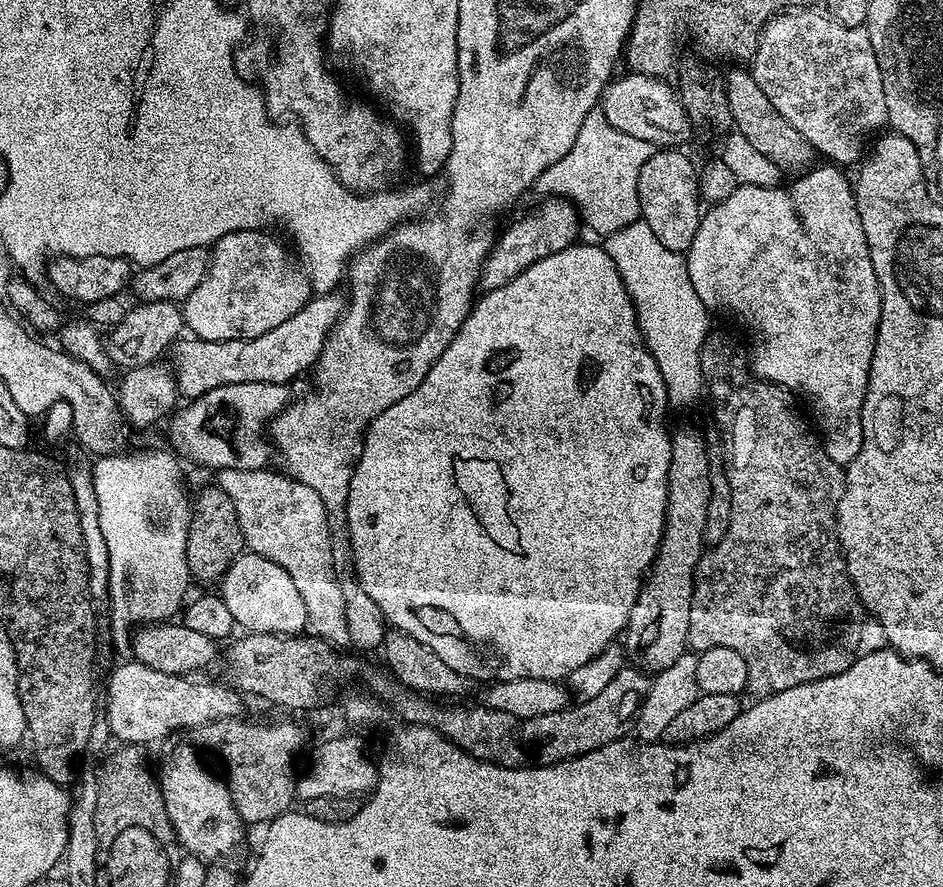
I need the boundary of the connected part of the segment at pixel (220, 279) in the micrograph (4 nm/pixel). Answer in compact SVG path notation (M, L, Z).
M251 228L250 230L238 230L231 232L222 237L222 239L215 241L210 248L210 263L208 266L208 276L200 283L198 290L194 290L194 294L190 294L182 302L182 311L184 313L184 323L187 331L195 339L198 340L245 340L246 338L258 338L258 334L266 334L270 330L274 330L274 326L282 326L282 322L286 322L286 318L294 318L294 314L298 314L298 310L302 310L302 306L306 306L309 300L312 299L314 293L312 290L312 283L308 277L305 265L301 263L295 255L291 256L274 237L268 236L267 231L257 230Z

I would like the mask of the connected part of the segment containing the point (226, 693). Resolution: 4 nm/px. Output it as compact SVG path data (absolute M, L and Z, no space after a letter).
M135 658L129 661L129 664L118 665L108 676L108 728L117 736L117 741L151 746L179 728L191 730L212 720L241 715L242 696L231 684L215 684L192 674L171 676Z

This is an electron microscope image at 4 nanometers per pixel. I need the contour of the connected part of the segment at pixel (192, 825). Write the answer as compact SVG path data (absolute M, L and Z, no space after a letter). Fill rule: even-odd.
M192 752L176 756L161 772L158 783L166 812L172 822L179 847L205 862L216 862L219 856L228 856L244 840L246 825L232 801L232 791L227 783L200 765Z

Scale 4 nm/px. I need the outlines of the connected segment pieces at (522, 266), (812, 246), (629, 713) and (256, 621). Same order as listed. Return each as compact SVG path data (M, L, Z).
M544 198L539 203L529 216L514 221L501 236L499 233L495 237L480 270L478 288L481 293L493 292L506 286L506 282L518 278L518 274L534 266L534 262L550 254L558 254L558 250L566 250L571 244L577 243L579 236L576 235L582 229L582 220L576 205L567 198Z
M824 162L819 166L813 166L807 172L797 175L793 184L763 188L760 185L748 185L741 183L722 202L711 205L701 215L700 225L694 240L686 251L688 261L688 273L690 282L694 286L694 294L702 298L702 302L708 307L709 313L721 312L724 316L729 316L736 324L741 324L748 331L748 336L752 339L752 352L750 348L750 371L757 380L769 380L771 384L777 384L788 389L797 397L804 396L803 403L810 413L813 408L816 410L810 414L811 419L817 416L820 418L814 422L818 428L824 424L824 429L818 432L821 440L828 441L826 454L832 452L830 462L838 463L844 461L845 465L850 463L848 456L856 458L858 450L862 448L864 435L862 434L862 402L860 396L866 398L868 389L868 379L870 378L870 362L874 358L874 342L876 337L872 332L878 334L880 325L880 283L874 274L874 266L870 262L870 250L866 246L866 234L862 230L862 222L858 218L858 206L856 205L856 194L854 184L851 179L843 176L841 169L831 162Z
M625 666L620 669L618 674L614 674L613 680L603 690L598 694L594 694L594 698L580 700L569 707L557 712L547 712L545 716L539 716L538 718L518 718L514 714L506 714L502 710L494 710L487 706L481 706L481 708L435 708L431 704L433 701L427 695L409 692L383 667L380 668L364 668L361 670L360 676L364 679L365 684L363 687L377 700L387 705L391 711L393 708L401 716L401 721L404 724L430 726L441 732L447 740L454 742L462 750L466 750L466 754L491 764L497 764L503 768L541 768L542 766L550 766L563 760L573 760L579 756L584 756L587 752L593 752L610 742L621 739L625 735L624 727L627 724L629 727L635 721L636 711L642 706L650 683L649 673L642 672L635 666Z
M245 551L227 570L219 581L218 595L230 610L233 621L248 632L273 632L283 636L298 636L308 623L306 602L294 586L294 578L282 570L273 560L262 558L256 552Z

